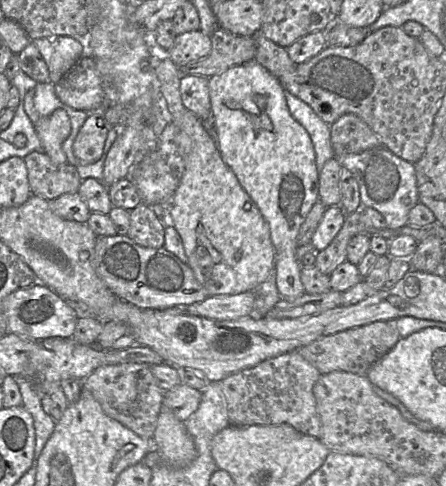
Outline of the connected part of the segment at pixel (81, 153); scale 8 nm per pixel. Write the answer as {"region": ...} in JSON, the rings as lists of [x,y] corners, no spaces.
{"region":[[[103,111],[91,112],[74,140],[73,153],[83,164],[98,161],[103,153],[109,126],[102,116]]]}

